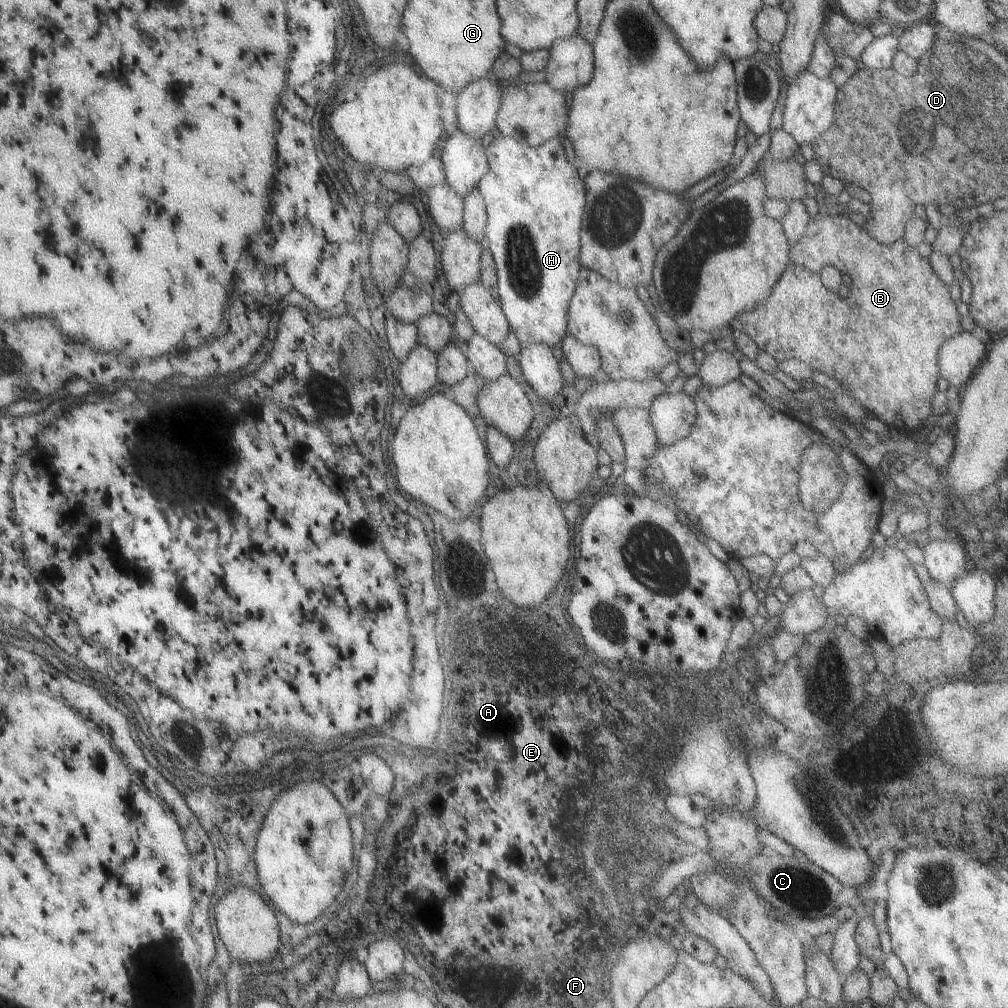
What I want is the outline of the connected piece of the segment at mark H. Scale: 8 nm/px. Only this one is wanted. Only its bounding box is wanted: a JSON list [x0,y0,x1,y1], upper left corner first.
[476,132,585,348]

